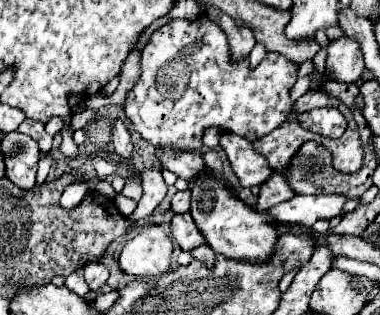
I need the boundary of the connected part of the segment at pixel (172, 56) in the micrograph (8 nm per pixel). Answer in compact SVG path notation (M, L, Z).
M207 16L199 18L199 22L169 22L163 28L155 30L151 40L143 48L143 74L127 96L125 116L143 136L143 140L153 144L155 148L169 146L175 150L199 150L203 146L201 136L209 126L217 126L225 132L243 134L247 140L255 140L285 122L293 106L289 90L295 80L297 64L275 52L267 52L257 68L251 68L249 60L233 62L227 46L227 36Z

